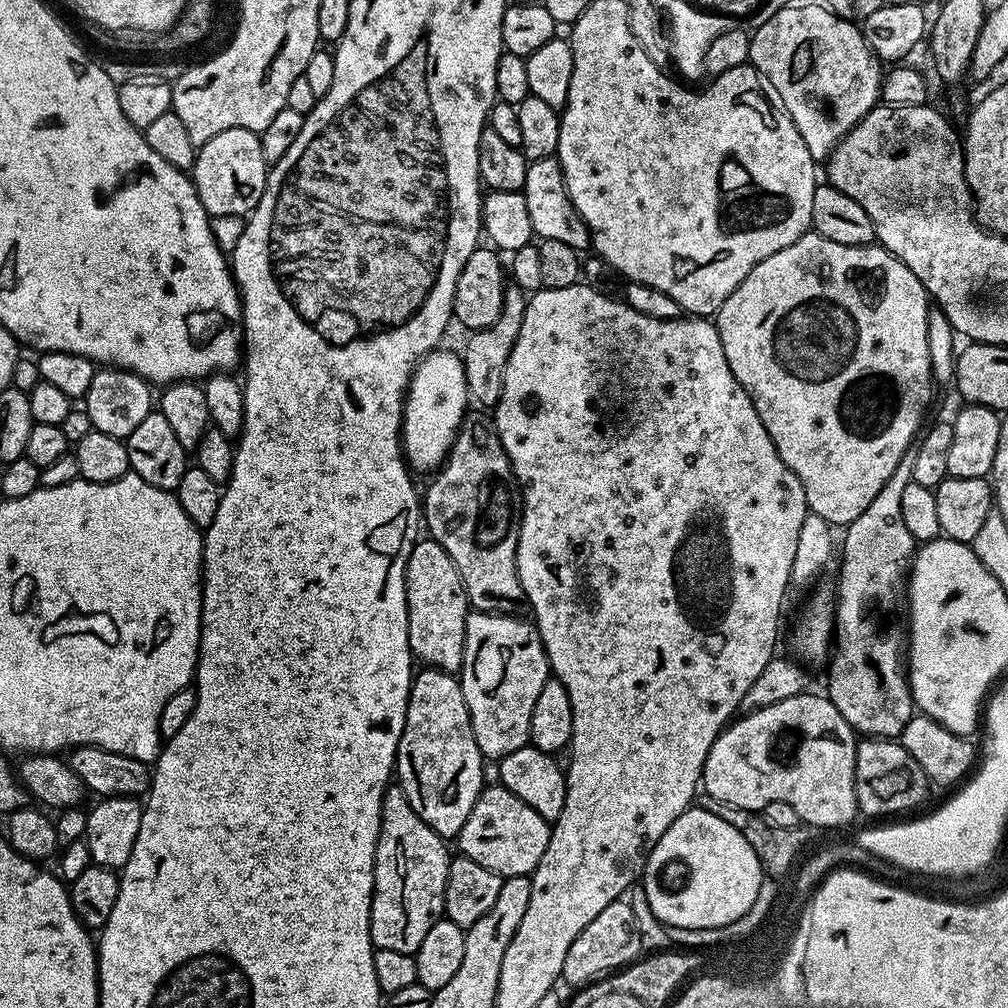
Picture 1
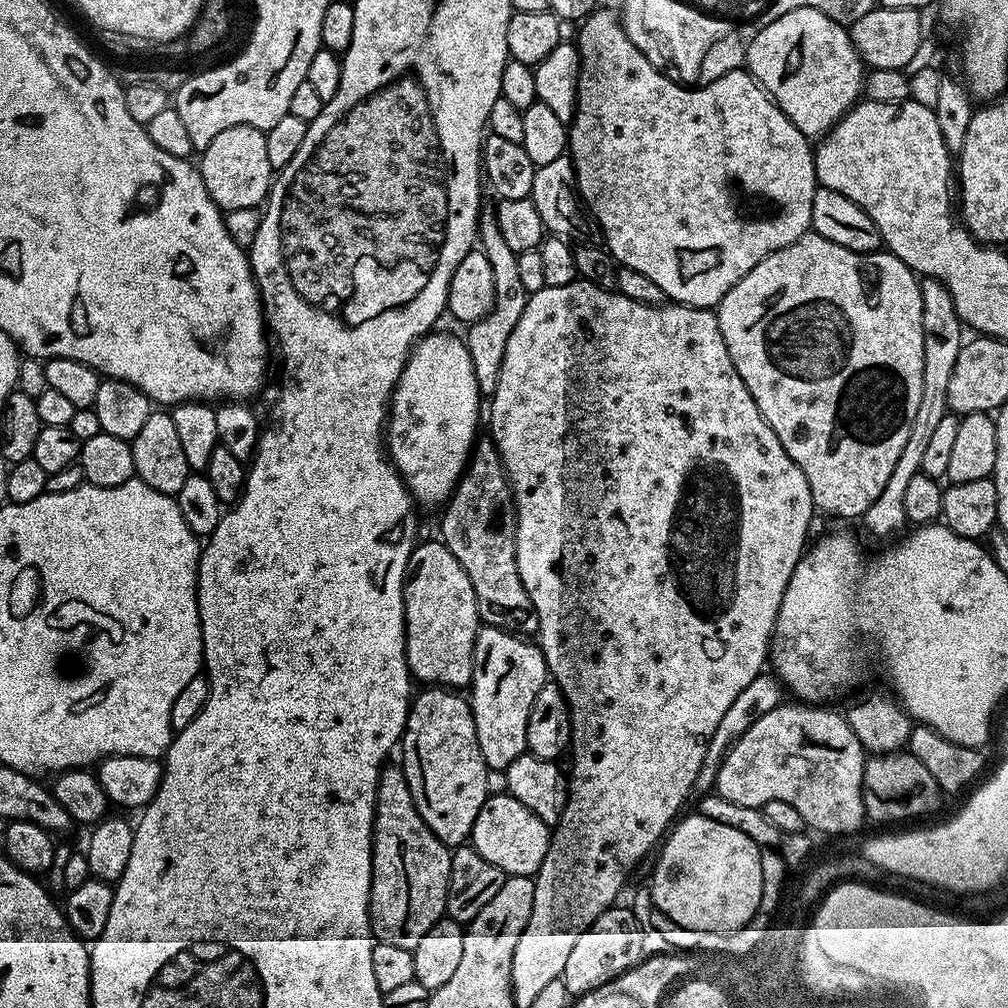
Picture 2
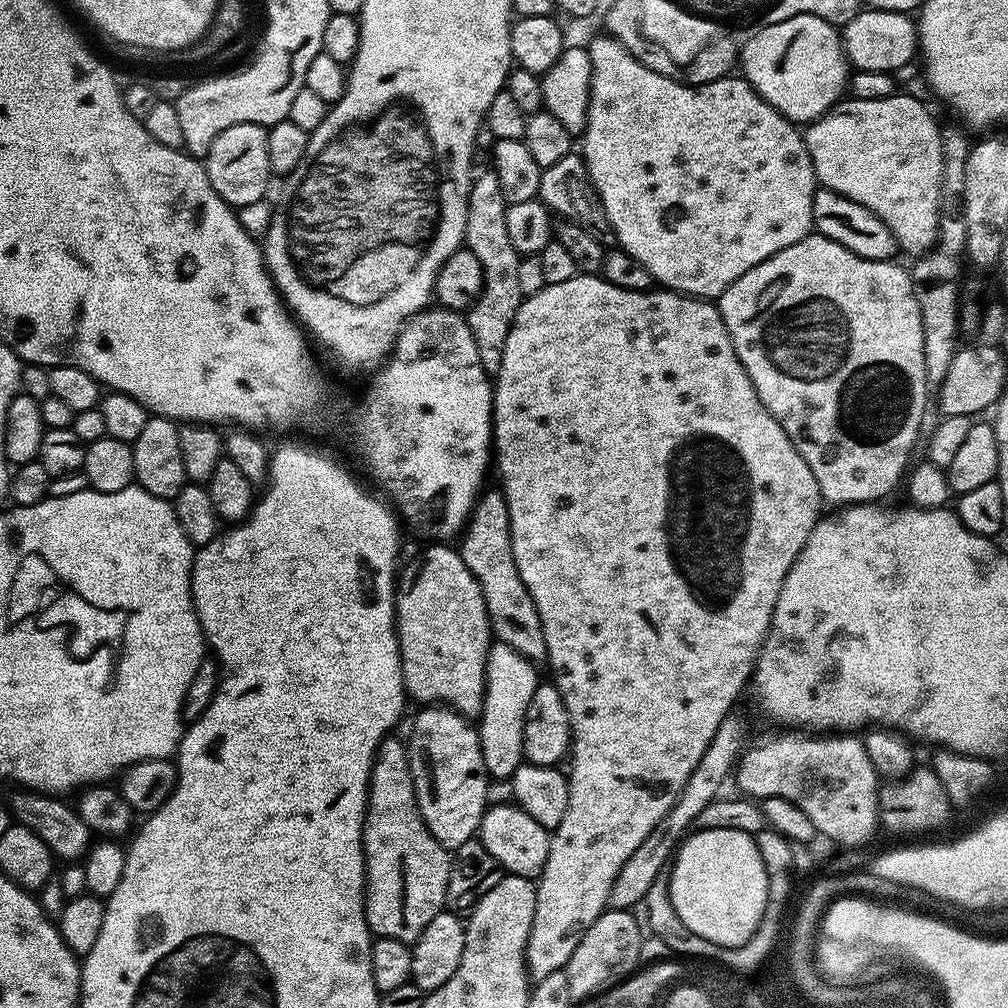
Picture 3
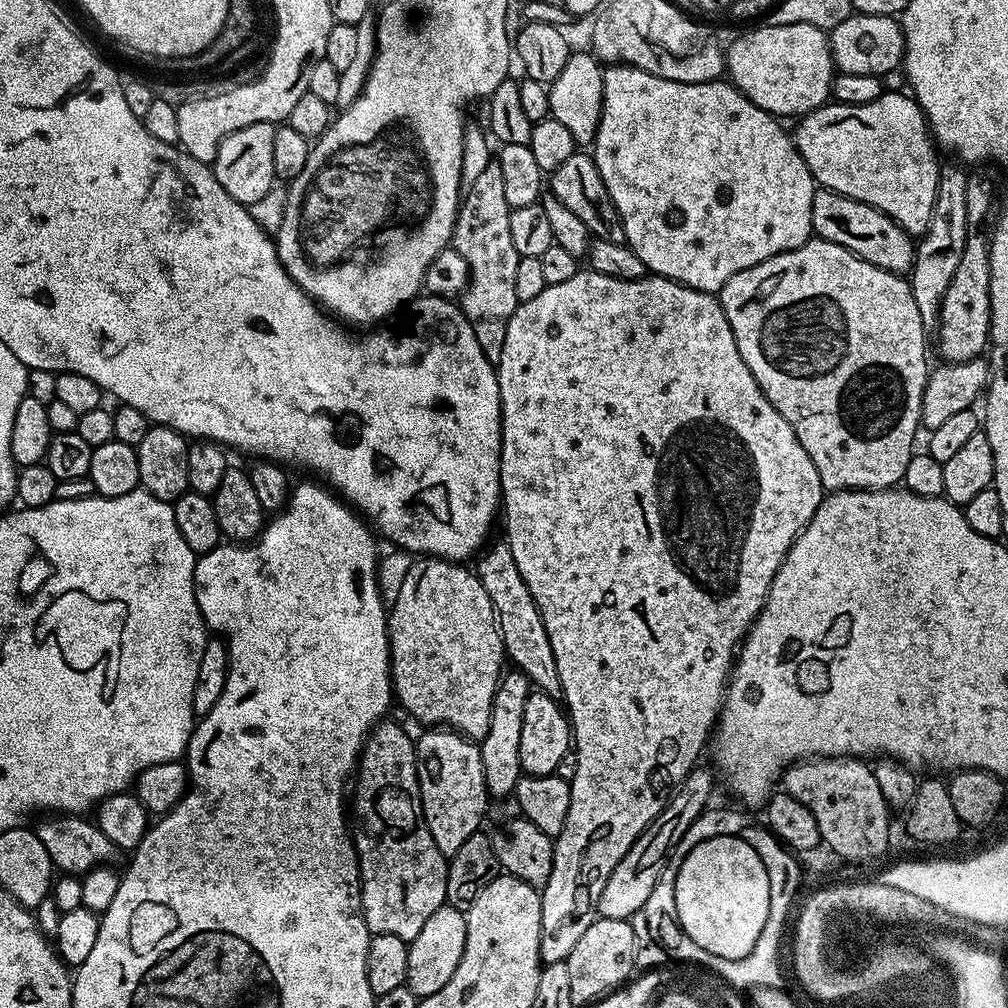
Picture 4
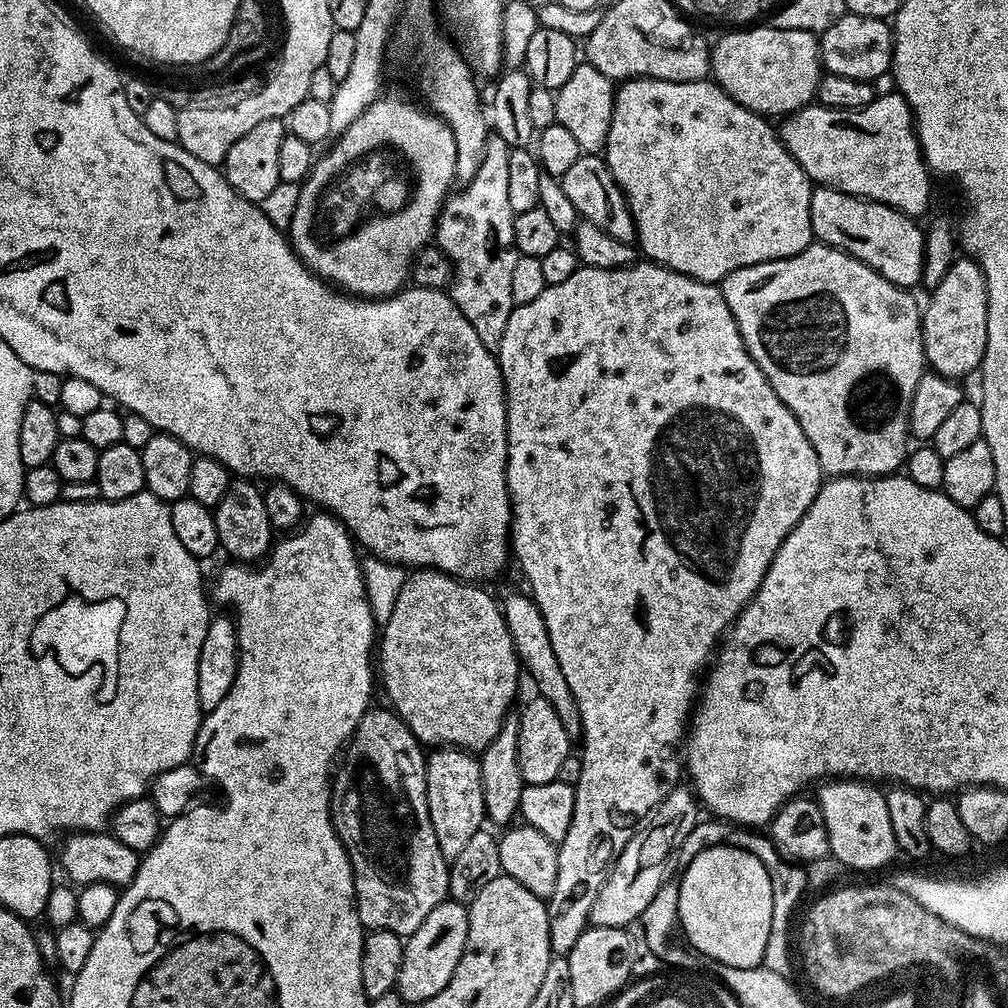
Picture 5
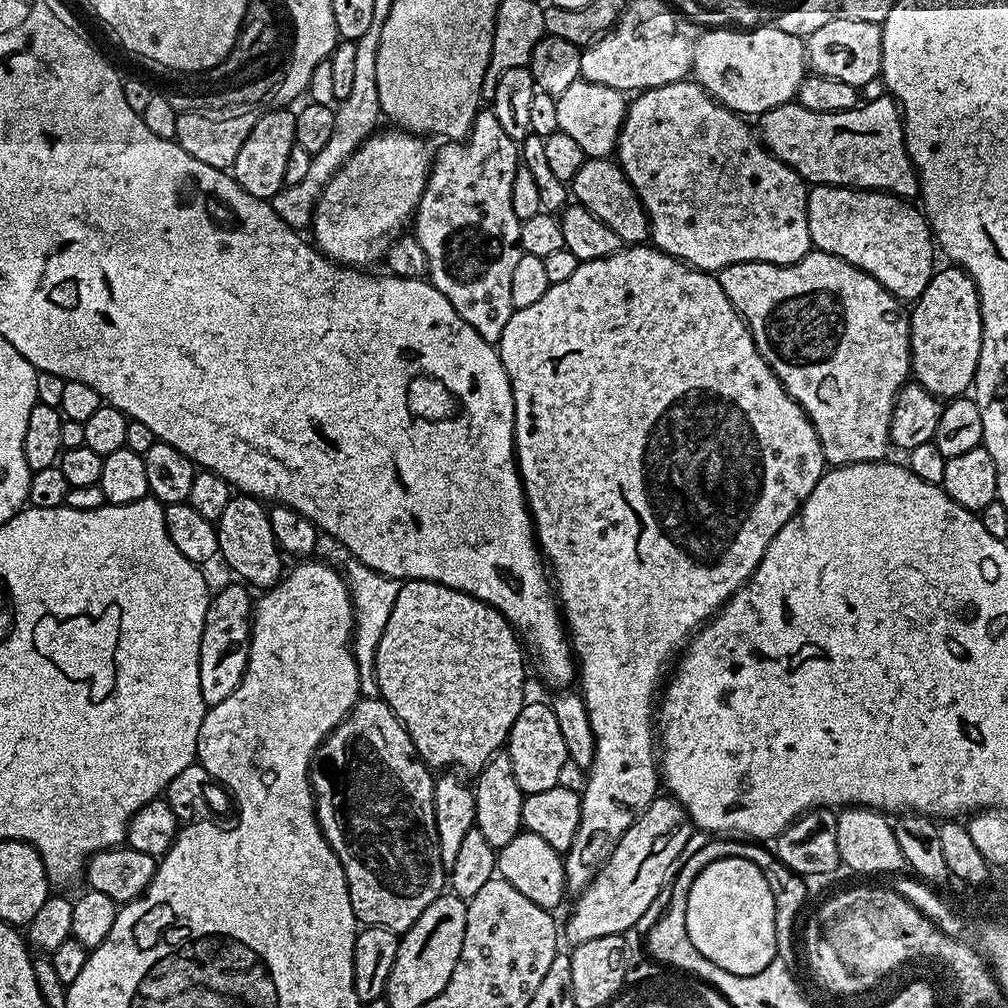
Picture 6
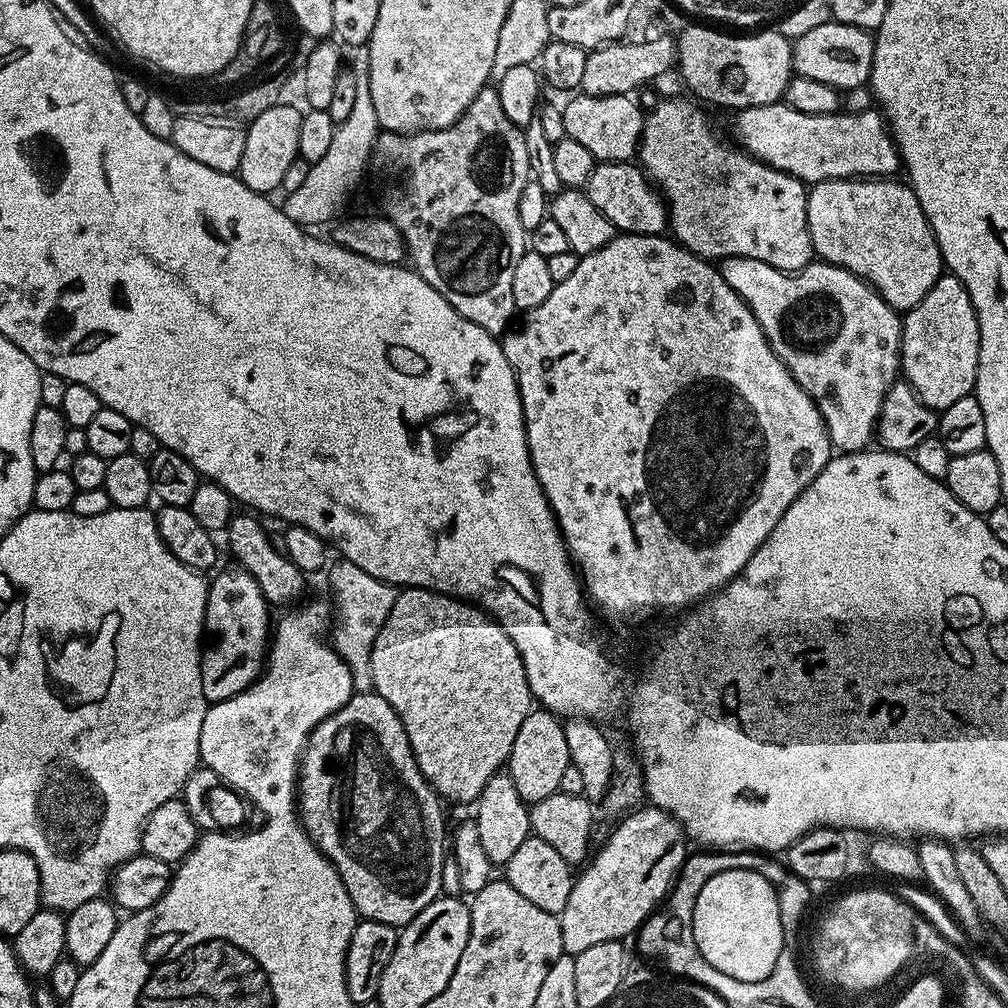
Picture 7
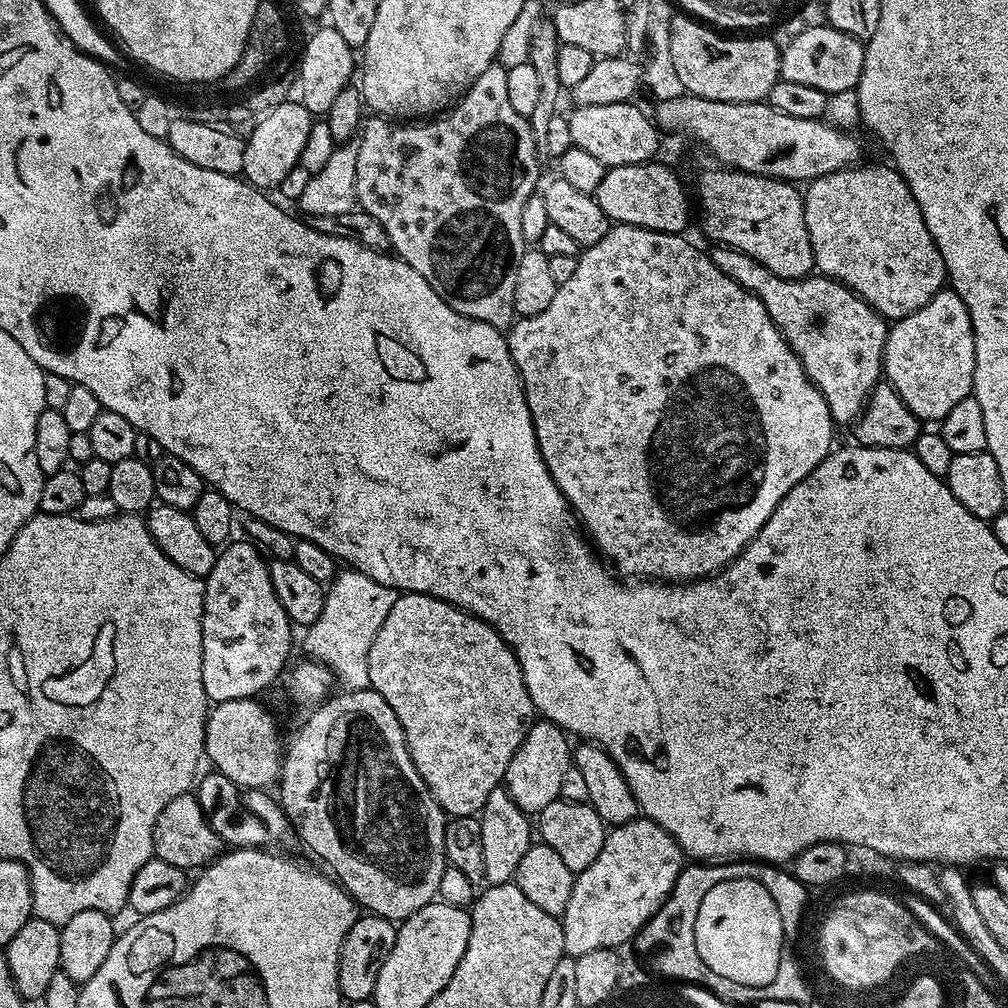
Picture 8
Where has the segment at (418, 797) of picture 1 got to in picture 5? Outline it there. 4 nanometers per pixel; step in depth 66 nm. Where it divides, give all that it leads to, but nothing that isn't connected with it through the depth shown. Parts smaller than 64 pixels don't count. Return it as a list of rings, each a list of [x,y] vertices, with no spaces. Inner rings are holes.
[[[440,746],[427,753],[424,768],[428,772],[426,802],[430,810],[430,826],[434,826],[438,850],[442,850],[444,859],[450,862],[458,858],[458,853],[466,847],[466,841],[486,824],[480,762],[471,751]]]

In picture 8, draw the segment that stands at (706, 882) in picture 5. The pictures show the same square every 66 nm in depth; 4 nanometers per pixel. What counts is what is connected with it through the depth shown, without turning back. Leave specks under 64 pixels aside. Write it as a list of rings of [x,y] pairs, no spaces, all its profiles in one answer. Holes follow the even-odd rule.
[[[736,880],[736,884],[720,884],[720,888],[712,888],[708,892],[708,900],[704,900],[704,908],[700,908],[700,924],[696,924],[696,940],[700,940],[700,952],[704,952],[702,960],[708,960],[716,972],[724,972],[724,976],[745,979],[745,983],[764,984],[764,980],[772,980],[772,972],[776,972],[776,952],[780,952],[780,931],[782,920],[770,892],[764,888],[756,888],[756,884],[748,884],[748,880]]]

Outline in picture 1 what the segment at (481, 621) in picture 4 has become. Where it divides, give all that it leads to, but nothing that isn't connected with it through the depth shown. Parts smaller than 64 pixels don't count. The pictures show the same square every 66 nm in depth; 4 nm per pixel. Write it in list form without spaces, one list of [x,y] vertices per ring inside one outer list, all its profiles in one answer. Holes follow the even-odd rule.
[[[431,538],[417,539],[404,571],[408,603],[408,641],[413,657],[444,672],[459,673],[464,661],[466,618],[470,611],[462,578],[444,547]]]

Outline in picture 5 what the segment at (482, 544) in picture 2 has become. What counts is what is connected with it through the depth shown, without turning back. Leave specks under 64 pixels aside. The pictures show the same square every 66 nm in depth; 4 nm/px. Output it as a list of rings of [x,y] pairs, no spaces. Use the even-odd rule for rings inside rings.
[[[527,591],[508,592],[504,597],[499,597],[498,603],[506,622],[506,630],[510,630],[516,656],[520,659],[527,679],[529,676],[536,683],[536,688],[540,691],[537,692],[539,699],[554,706],[554,714],[558,714],[562,726],[566,726],[569,738],[579,737],[582,733],[582,714],[578,714],[578,702],[574,702],[574,694],[570,694],[570,685],[562,674],[562,666],[558,666],[558,654],[554,654],[554,646],[550,646],[550,634],[535,600]]]

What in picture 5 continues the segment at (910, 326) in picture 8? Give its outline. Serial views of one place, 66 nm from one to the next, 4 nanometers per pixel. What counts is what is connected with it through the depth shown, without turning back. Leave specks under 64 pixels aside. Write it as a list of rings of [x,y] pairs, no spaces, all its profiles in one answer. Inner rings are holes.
[[[956,258],[945,277],[931,289],[932,297],[922,308],[920,325],[927,367],[940,376],[959,381],[979,369],[986,350],[988,291],[980,265],[971,258]]]

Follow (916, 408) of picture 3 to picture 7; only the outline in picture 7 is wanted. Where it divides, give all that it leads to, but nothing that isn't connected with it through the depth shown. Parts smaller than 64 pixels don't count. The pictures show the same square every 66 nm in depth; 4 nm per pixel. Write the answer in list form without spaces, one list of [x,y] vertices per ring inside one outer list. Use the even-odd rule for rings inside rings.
[[[725,256],[723,260],[719,261],[718,267],[722,278],[726,278],[726,286],[730,286],[730,290],[734,290],[734,294],[738,294],[742,298],[742,302],[746,302],[750,306],[754,318],[758,318],[758,326],[762,326],[762,334],[768,345],[774,350],[776,357],[784,363],[786,370],[790,370],[794,382],[798,382],[798,386],[802,386],[802,390],[806,390],[806,394],[818,406],[833,449],[839,450],[841,453],[865,451],[874,440],[876,419],[882,410],[882,398],[886,394],[886,390],[890,390],[890,386],[896,383],[900,372],[901,313],[890,307],[865,280],[860,280],[850,270],[839,268],[833,264],[813,262],[807,264],[800,272],[783,272],[774,266],[766,266],[766,262],[758,262],[758,258]]]

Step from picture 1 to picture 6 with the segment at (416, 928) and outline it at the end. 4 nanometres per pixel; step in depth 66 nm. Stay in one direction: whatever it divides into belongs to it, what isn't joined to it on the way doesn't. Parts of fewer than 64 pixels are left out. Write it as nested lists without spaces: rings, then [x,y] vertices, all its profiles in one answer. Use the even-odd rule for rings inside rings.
[[[361,698],[348,711],[348,717],[337,728],[333,728],[331,734],[318,746],[315,756],[312,758],[310,775],[312,777],[312,795],[316,798],[316,820],[320,824],[326,842],[330,842],[334,854],[338,854],[338,862],[342,862],[342,870],[346,874],[346,882],[350,890],[350,906],[354,906],[357,921],[364,926],[385,928],[397,934],[407,932],[410,926],[414,926],[414,922],[418,922],[422,910],[426,910],[426,906],[430,906],[430,902],[434,902],[446,888],[446,871],[440,857],[440,832],[436,829],[436,819],[434,818],[436,809],[434,776],[428,765],[416,753],[414,742],[410,742],[410,734],[406,734],[402,722],[394,714],[394,710],[390,710],[390,706],[385,700]]]

